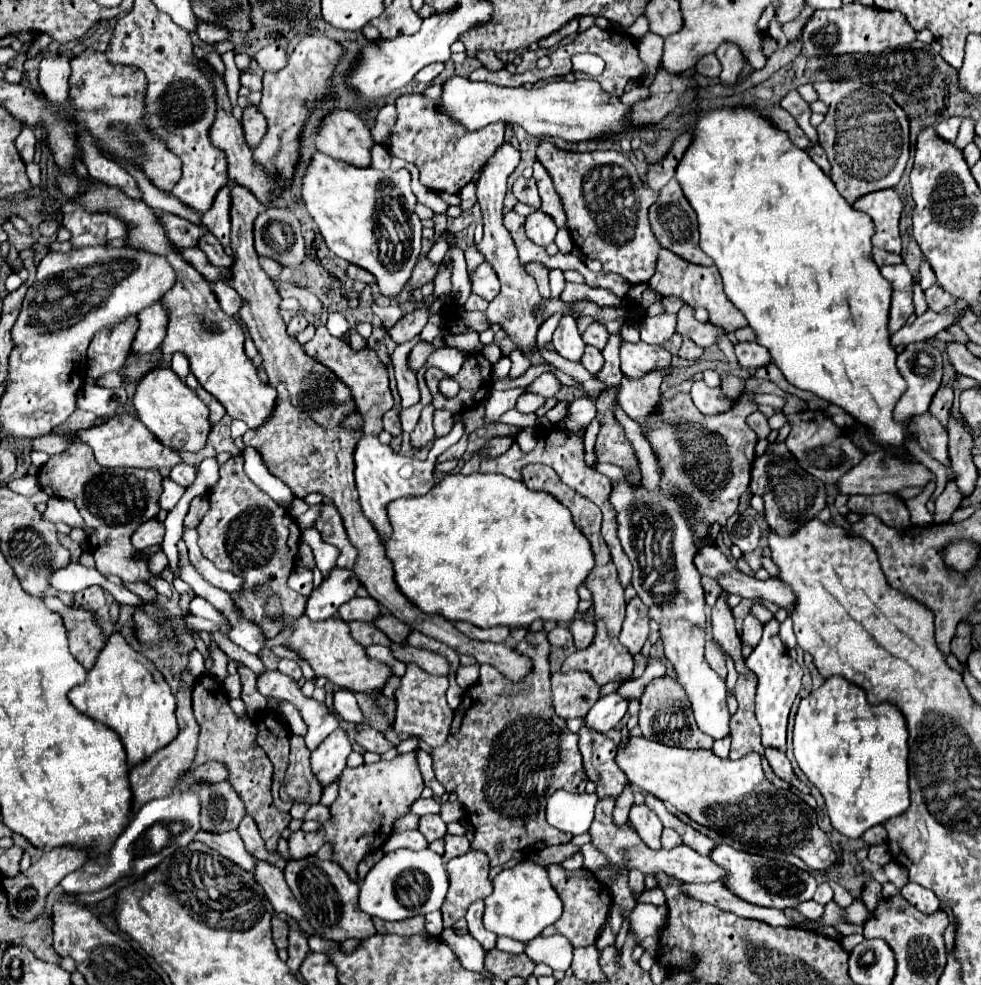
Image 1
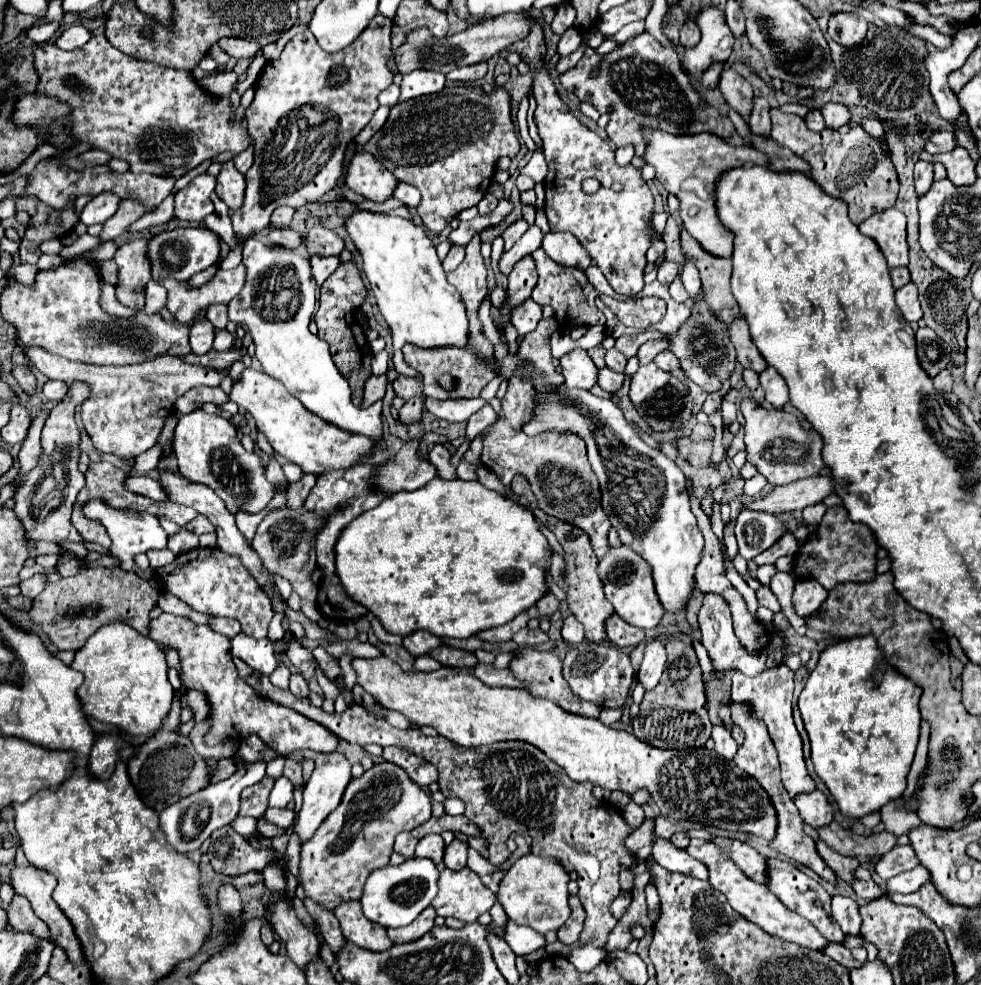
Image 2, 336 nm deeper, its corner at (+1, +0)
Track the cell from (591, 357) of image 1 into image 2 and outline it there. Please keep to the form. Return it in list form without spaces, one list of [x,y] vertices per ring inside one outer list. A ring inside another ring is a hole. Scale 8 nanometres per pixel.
[[[601,368],[599,370],[599,380],[597,380],[597,384],[603,388],[603,390],[607,390],[607,392],[617,392],[619,388],[621,388],[621,384],[623,384],[623,376],[619,376],[617,372],[611,372],[609,368]]]

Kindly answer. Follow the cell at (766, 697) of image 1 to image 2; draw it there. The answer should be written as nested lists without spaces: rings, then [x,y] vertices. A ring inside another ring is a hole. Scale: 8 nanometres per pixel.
[[[779,664],[775,668],[767,668],[761,674],[749,678],[743,676],[741,672],[733,674],[733,688],[731,688],[731,696],[735,702],[751,702],[753,710],[759,718],[765,720],[769,736],[779,752],[779,762],[781,762],[781,778],[783,778],[783,786],[789,792],[789,796],[801,794],[801,792],[811,792],[815,790],[815,782],[811,780],[811,776],[805,770],[805,762],[803,762],[803,746],[801,746],[801,738],[799,732],[793,724],[793,716],[791,716],[791,696],[793,696],[793,670],[787,668],[785,664]]]

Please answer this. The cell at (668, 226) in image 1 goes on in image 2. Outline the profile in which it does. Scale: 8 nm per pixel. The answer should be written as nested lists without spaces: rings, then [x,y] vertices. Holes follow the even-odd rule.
[[[685,228],[681,230],[681,252],[689,262],[697,266],[701,274],[703,300],[707,300],[707,306],[711,306],[715,318],[729,322],[735,316],[741,316],[729,286],[731,260],[711,256],[707,250],[703,250],[703,246],[695,238],[691,238],[691,234]]]

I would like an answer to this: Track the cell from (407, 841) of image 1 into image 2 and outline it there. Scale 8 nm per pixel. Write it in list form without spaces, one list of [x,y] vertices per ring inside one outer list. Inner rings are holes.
[[[401,832],[401,834],[397,836],[397,840],[395,840],[395,852],[401,854],[401,856],[405,856],[405,858],[411,858],[411,856],[415,854],[417,842],[419,842],[419,840],[417,840],[415,836],[411,836],[409,832]]]

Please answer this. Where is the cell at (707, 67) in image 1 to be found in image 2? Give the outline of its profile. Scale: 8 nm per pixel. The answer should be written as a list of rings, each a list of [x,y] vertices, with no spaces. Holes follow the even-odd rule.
[[[727,68],[721,72],[721,80],[719,80],[719,90],[723,94],[723,98],[727,100],[729,106],[733,106],[745,120],[749,118],[751,106],[753,106],[753,88],[751,84],[733,68]]]

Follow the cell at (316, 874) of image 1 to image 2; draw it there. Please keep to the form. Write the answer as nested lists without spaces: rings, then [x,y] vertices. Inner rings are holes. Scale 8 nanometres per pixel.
[[[349,900],[339,904],[339,908],[335,908],[333,914],[341,924],[343,936],[349,942],[357,944],[359,948],[381,952],[393,946],[393,942],[385,934],[385,928],[379,924],[371,924],[371,920],[363,916],[359,900]]]

